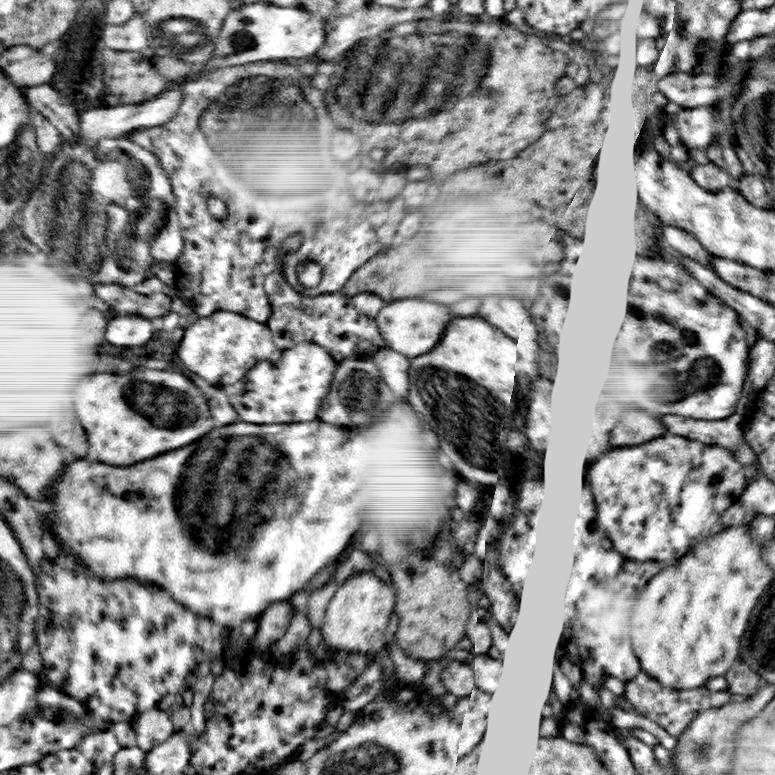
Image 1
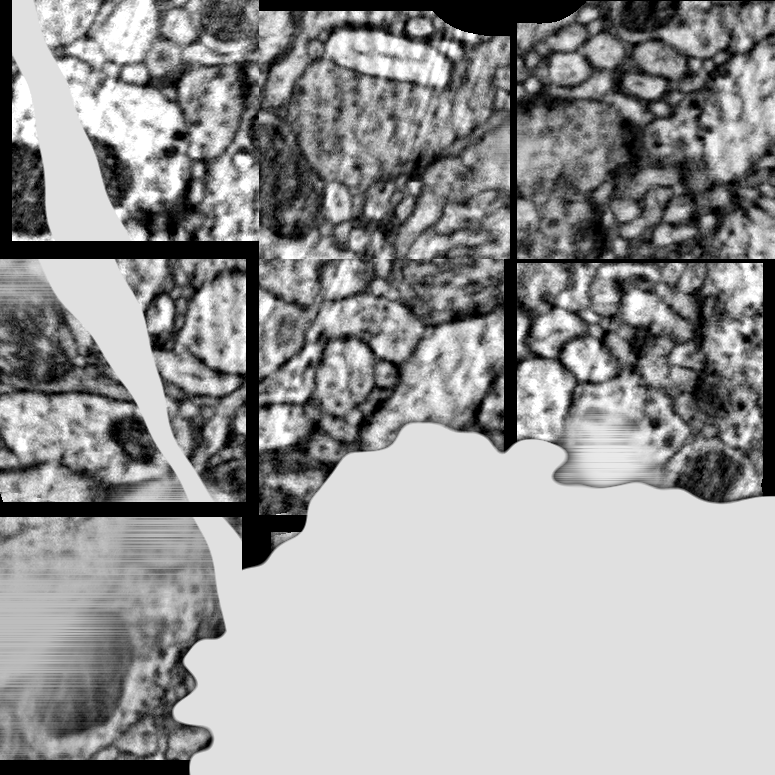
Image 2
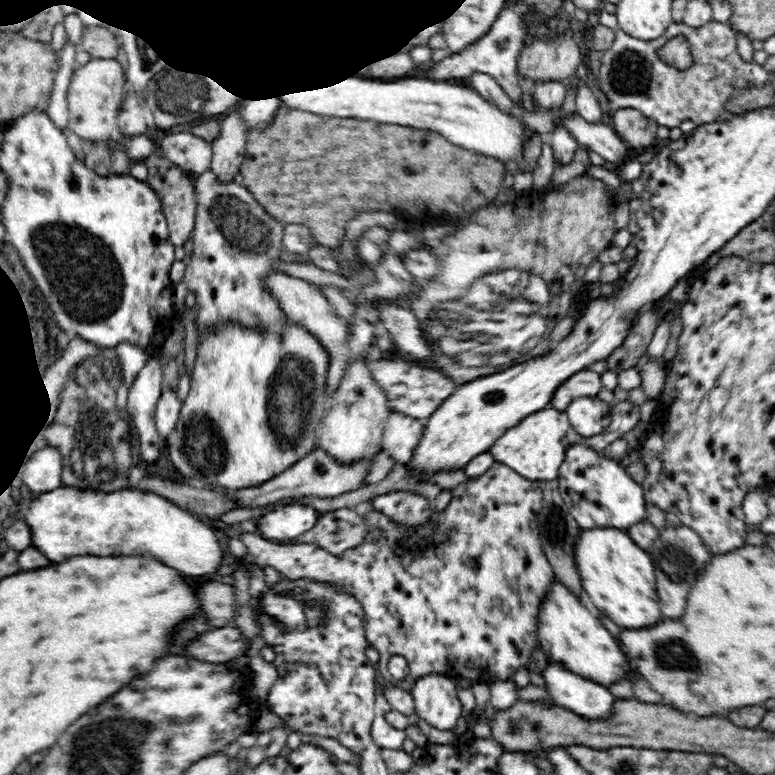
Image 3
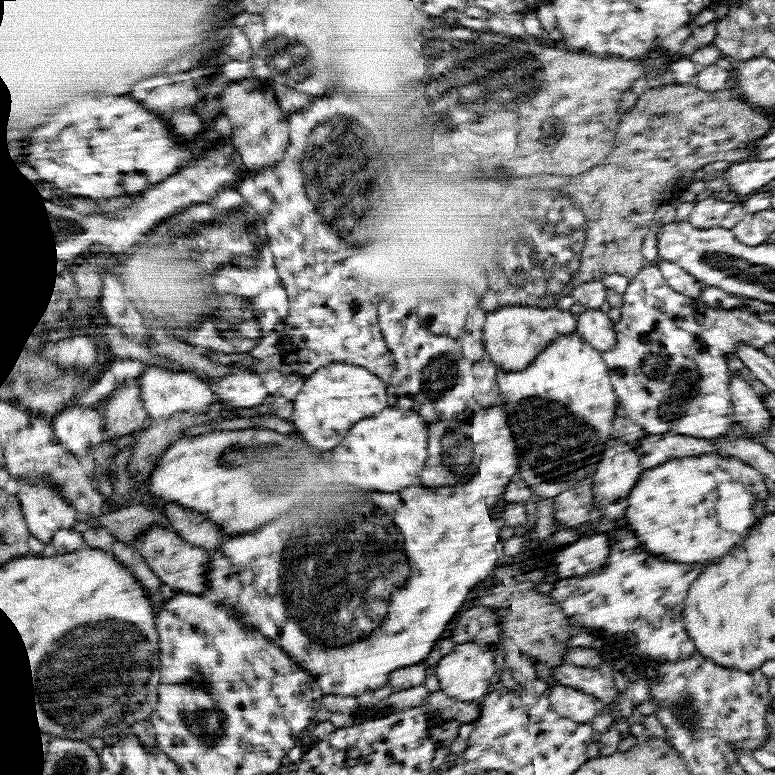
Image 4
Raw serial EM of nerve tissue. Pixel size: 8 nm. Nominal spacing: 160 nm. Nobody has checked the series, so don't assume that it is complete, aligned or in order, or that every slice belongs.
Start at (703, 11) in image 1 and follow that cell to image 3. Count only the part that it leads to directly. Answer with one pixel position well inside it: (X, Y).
(633, 127)

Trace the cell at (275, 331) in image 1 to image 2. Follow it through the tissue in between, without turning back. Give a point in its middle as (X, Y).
(391, 329)

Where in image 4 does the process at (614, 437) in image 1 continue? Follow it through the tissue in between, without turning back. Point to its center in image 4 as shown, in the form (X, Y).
(656, 448)

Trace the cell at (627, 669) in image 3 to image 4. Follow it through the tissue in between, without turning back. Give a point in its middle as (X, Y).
(620, 467)

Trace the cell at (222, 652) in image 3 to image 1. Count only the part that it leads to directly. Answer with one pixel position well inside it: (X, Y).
(28, 456)

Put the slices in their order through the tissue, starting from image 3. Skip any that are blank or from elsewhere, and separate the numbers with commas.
3, 2, 4, 1

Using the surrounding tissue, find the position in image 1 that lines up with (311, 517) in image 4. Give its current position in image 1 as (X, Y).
(203, 451)

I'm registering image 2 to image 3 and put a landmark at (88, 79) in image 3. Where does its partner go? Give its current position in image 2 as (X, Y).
(130, 5)

